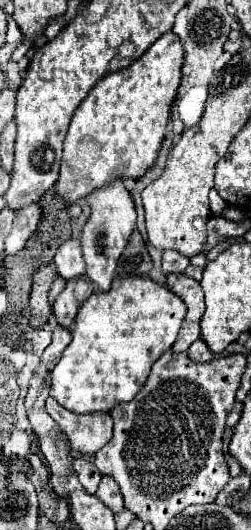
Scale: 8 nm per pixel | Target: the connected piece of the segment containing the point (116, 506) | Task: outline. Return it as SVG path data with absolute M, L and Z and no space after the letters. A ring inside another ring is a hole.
M102 476L96 496L98 496L98 500L102 500L112 512L124 510L124 502L122 502L120 488L118 488L118 484L116 484L110 476Z

